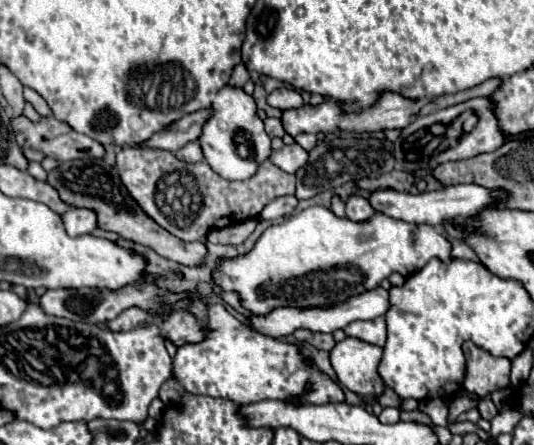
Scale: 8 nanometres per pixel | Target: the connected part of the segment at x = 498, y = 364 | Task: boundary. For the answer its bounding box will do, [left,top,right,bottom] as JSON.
[463,341,511,399]

